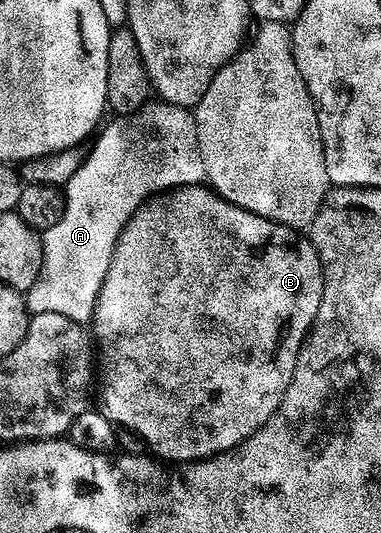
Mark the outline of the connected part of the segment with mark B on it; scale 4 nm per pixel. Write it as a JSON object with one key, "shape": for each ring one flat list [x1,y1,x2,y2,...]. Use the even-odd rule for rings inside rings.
{"shape":[[207,184,198,186,179,186,175,190,169,190,162,194,157,194,144,202,143,206,125,224,117,244,113,248,113,260,109,264,109,272,105,274,105,284,101,284,101,292,98,296,98,304,95,309,93,319,93,338,97,343,97,409,104,414,116,427,131,430,143,442,144,447,154,457,167,464,178,464,181,462,197,462,200,458,211,458,215,454,220,454,226,450,233,450,242,444,253,432,260,430,263,425,275,415,289,384,293,380,293,372,297,364,299,350,303,347,303,342,307,339,307,334,311,330,313,320,317,316,317,308,321,308,321,292,323,291,323,265,319,259,317,248,313,248,310,237,304,236,298,230,292,230,290,226,282,226,265,216,257,216,229,200,225,200]]}

